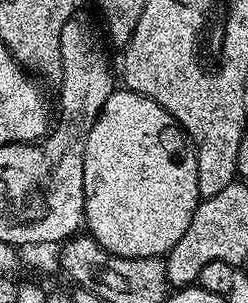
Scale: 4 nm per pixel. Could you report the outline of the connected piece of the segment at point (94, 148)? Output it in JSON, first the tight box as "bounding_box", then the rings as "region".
{"bounding_box":[84,90,202,258],"region":[[[127,90],[112,91],[106,104],[102,106],[101,112],[94,122],[90,136],[86,138],[85,152],[85,210],[84,221],[87,235],[93,236],[98,243],[110,254],[122,258],[146,258],[147,256],[163,257],[186,234],[186,226],[190,226],[190,218],[194,214],[197,204],[202,197],[198,190],[198,162],[196,161],[196,149],[193,148],[191,140],[188,139],[184,129],[177,124],[176,120],[158,102],[146,98],[137,92]]]}

